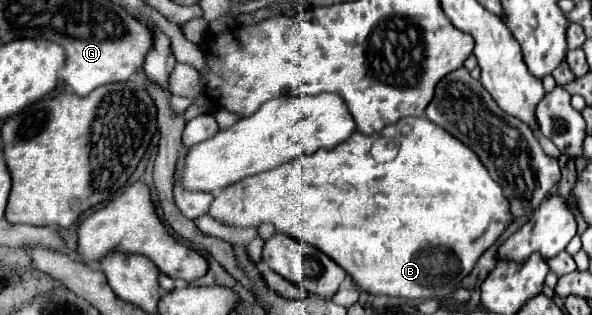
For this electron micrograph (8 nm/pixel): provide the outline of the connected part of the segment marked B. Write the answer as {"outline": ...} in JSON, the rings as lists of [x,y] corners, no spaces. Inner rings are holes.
{"outline":[[[425,117],[399,119],[399,123],[375,135],[353,133],[351,139],[331,151],[317,149],[313,155],[303,155],[271,171],[251,175],[223,189],[223,193],[213,199],[209,213],[237,227],[257,227],[265,221],[273,223],[279,233],[293,235],[301,243],[311,243],[329,255],[363,291],[407,299],[447,297],[453,293],[481,253],[495,245],[513,223],[503,189],[491,179],[475,151]],[[377,137],[393,137],[399,141],[399,155],[393,161],[377,163],[371,157],[371,145]]]}

